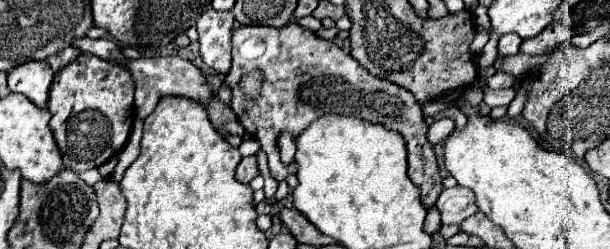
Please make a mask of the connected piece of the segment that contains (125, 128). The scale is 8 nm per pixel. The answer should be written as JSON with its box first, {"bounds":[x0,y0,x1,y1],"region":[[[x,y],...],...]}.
{"bounds":[47,53,135,173],"region":[[[81,53],[55,75],[49,89],[47,111],[51,113],[49,125],[67,169],[75,173],[95,169],[127,143],[135,117],[133,93],[133,77],[123,65],[109,63],[91,53]]]}

